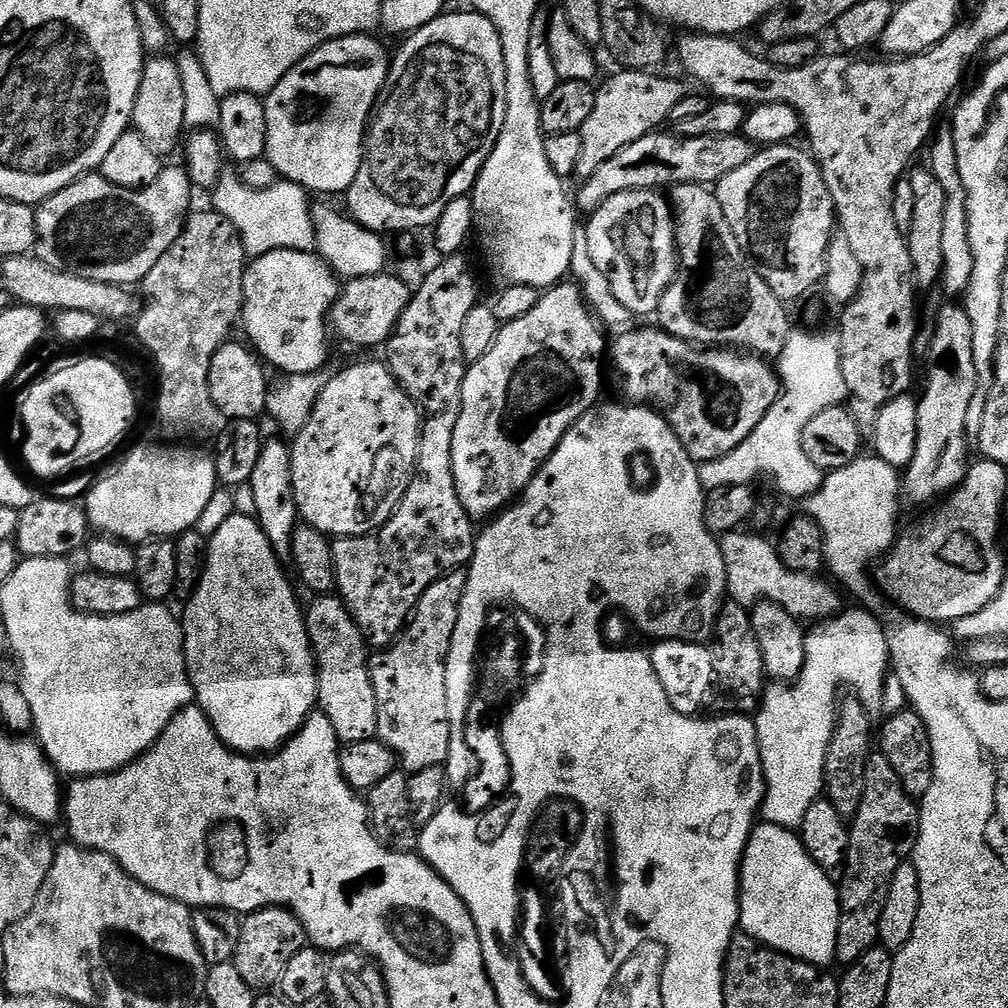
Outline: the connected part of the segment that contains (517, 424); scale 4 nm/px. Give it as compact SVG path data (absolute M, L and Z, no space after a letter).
M561 282L541 295L538 306L534 306L534 310L530 310L530 314L522 314L522 318L514 318L514 322L503 325L494 346L490 346L490 350L486 350L486 354L482 354L482 358L478 358L478 362L467 365L462 386L462 406L458 414L458 426L454 426L452 461L454 462L454 482L458 490L458 498L462 498L462 506L466 506L469 516L492 518L501 510L509 507L523 492L524 487L534 479L537 470L548 461L550 454L554 454L554 450L560 445L565 434L601 399L601 397L599 398L600 359L603 356L605 359L606 356L606 340L604 344L604 336L600 331L602 331L601 325L594 319L579 284Z

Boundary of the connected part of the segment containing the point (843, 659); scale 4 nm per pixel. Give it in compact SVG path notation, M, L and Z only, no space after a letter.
M855 606L847 612L841 611L828 619L813 623L807 629L804 642L806 644L806 660L802 666L802 674L795 682L772 682L765 687L760 709L754 713L756 737L760 747L760 761L764 771L764 803L762 816L771 824L798 826L802 818L806 818L806 810L821 799L824 792L824 763L832 735L836 729L836 713L838 699L836 691L845 684L853 688L855 699L869 710L879 709L882 702L884 678L889 675L888 633L883 623L875 620L871 611Z

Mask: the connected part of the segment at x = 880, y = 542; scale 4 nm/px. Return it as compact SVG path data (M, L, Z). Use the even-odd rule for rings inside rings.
M864 454L846 466L831 469L821 488L806 500L807 515L815 520L824 536L827 570L829 568L836 575L837 585L845 584L868 610L876 610L882 601L873 577L872 580L868 577L868 563L875 556L883 557L896 543L901 492L902 476L898 469L882 462L874 454Z

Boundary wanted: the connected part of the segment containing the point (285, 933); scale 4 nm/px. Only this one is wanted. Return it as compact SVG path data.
M260 908L243 917L238 934L238 946L232 955L231 963L242 974L246 986L253 990L272 990L277 987L286 974L286 966L298 950L309 943L308 936L300 919L286 908Z

